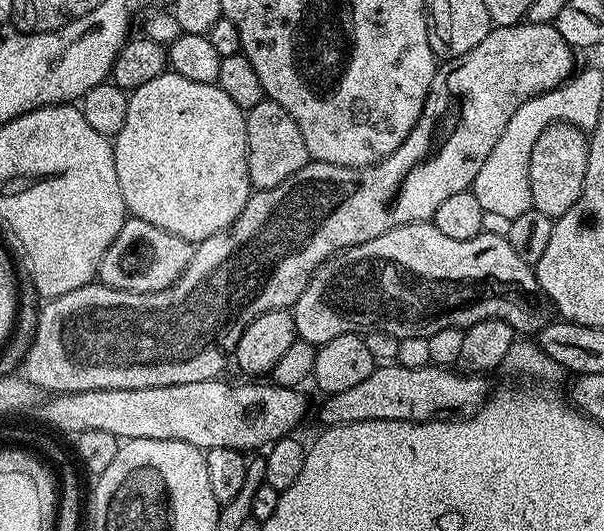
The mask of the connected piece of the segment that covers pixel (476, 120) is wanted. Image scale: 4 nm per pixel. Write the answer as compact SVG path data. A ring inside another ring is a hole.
M525 20L519 25L493 27L486 35L486 39L482 39L482 43L478 43L478 47L466 51L466 55L458 55L445 60L437 68L434 79L428 88L419 119L416 120L403 143L390 155L381 159L377 165L367 165L365 169L355 169L334 163L309 160L308 164L302 167L302 171L294 171L294 175L290 175L290 179L286 179L286 183L278 183L278 187L253 192L249 196L246 207L234 219L234 223L199 242L192 250L192 258L186 271L182 271L180 278L162 291L131 293L121 289L111 289L109 285L103 283L93 283L78 287L78 291L66 291L66 295L58 295L45 300L43 302L44 310L41 311L40 318L36 321L36 334L33 335L32 342L28 345L28 354L24 357L24 370L22 370L24 380L36 386L37 390L52 389L48 391L58 394L94 391L95 389L170 387L178 383L202 383L219 378L223 374L220 372L223 371L224 364L227 361L229 364L230 354L235 350L236 341L242 335L245 327L255 317L266 311L291 310L292 306L296 304L298 295L302 295L306 283L312 278L312 272L322 262L328 260L333 253L339 253L358 243L366 243L366 239L378 239L378 235L386 235L386 231L399 225L409 225L415 221L431 221L434 211L438 211L438 206L445 199L450 199L450 195L469 192L482 163L486 163L486 155L490 155L490 151L494 151L494 143L498 143L498 135L502 135L502 127L506 127L506 123L510 123L510 115L514 115L514 111L518 111L518 107L522 107L522 103L526 103L526 99L539 93L545 93L548 89L553 89L556 85L568 80L574 72L572 56L574 56L572 46L566 43L566 39L562 39L555 24L543 25Z

